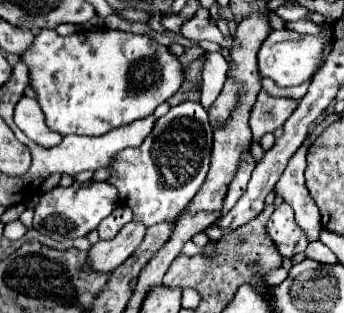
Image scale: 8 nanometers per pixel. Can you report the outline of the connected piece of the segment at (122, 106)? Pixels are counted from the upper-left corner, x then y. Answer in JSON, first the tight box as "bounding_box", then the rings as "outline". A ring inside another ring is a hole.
{"bounding_box":[21,29,185,135],"outline":[[[55,29],[39,31],[29,45],[29,49],[21,55],[23,63],[31,67],[31,87],[39,95],[39,105],[45,113],[45,123],[51,131],[59,135],[103,135],[109,129],[129,125],[137,119],[145,119],[151,115],[157,105],[167,101],[171,95],[179,91],[185,81],[183,65],[171,53],[169,47],[159,45],[151,35],[135,35],[113,29],[89,29],[79,31],[69,37],[61,37]]]}

